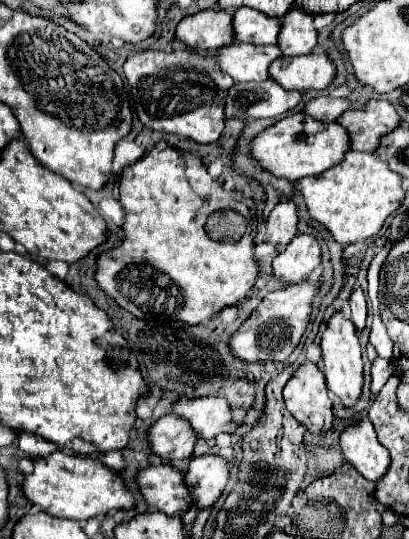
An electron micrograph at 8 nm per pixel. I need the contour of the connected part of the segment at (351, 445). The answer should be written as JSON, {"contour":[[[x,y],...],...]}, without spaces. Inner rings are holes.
{"contour":[[[361,416],[339,434],[339,446],[349,464],[367,480],[379,480],[389,466],[389,452],[379,444],[373,424]]]}

